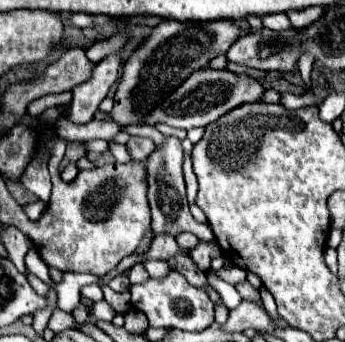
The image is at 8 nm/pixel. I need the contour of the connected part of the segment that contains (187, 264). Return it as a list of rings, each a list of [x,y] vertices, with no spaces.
[[[176,254],[174,258],[170,258],[170,260],[166,260],[168,264],[170,264],[170,268],[172,270],[176,270],[176,272],[180,272],[192,286],[196,286],[196,288],[202,288],[202,290],[206,290],[206,294],[210,296],[210,300],[214,302],[214,304],[222,304],[222,298],[220,298],[220,294],[208,284],[208,280],[206,280],[206,274],[192,262],[192,258],[188,256],[188,254]]]

